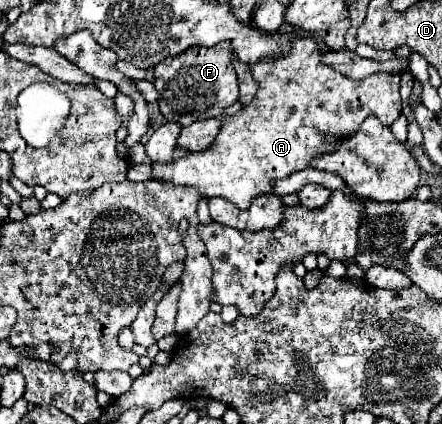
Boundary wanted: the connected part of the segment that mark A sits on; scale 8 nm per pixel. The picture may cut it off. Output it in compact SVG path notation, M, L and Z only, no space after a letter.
M299 38L293 42L293 48L283 58L269 58L267 62L253 64L253 78L259 80L259 90L253 98L253 102L241 112L229 116L215 142L201 152L183 152L177 160L171 160L167 164L153 162L151 164L151 176L161 182L171 182L175 186L189 186L195 188L199 194L213 198L225 198L239 206L241 210L249 208L251 200L259 194L271 192L271 182L277 178L285 178L297 170L307 168L309 160L313 156L325 154L333 150L333 142L337 138L343 138L345 134L353 134L353 130L359 128L359 124L369 116L375 114L383 126L391 126L399 114L401 114L401 96L399 96L399 76L397 74L373 74L371 78L363 80L351 80L333 70L331 66L325 66L321 62L323 52L319 50L317 42L313 38Z

